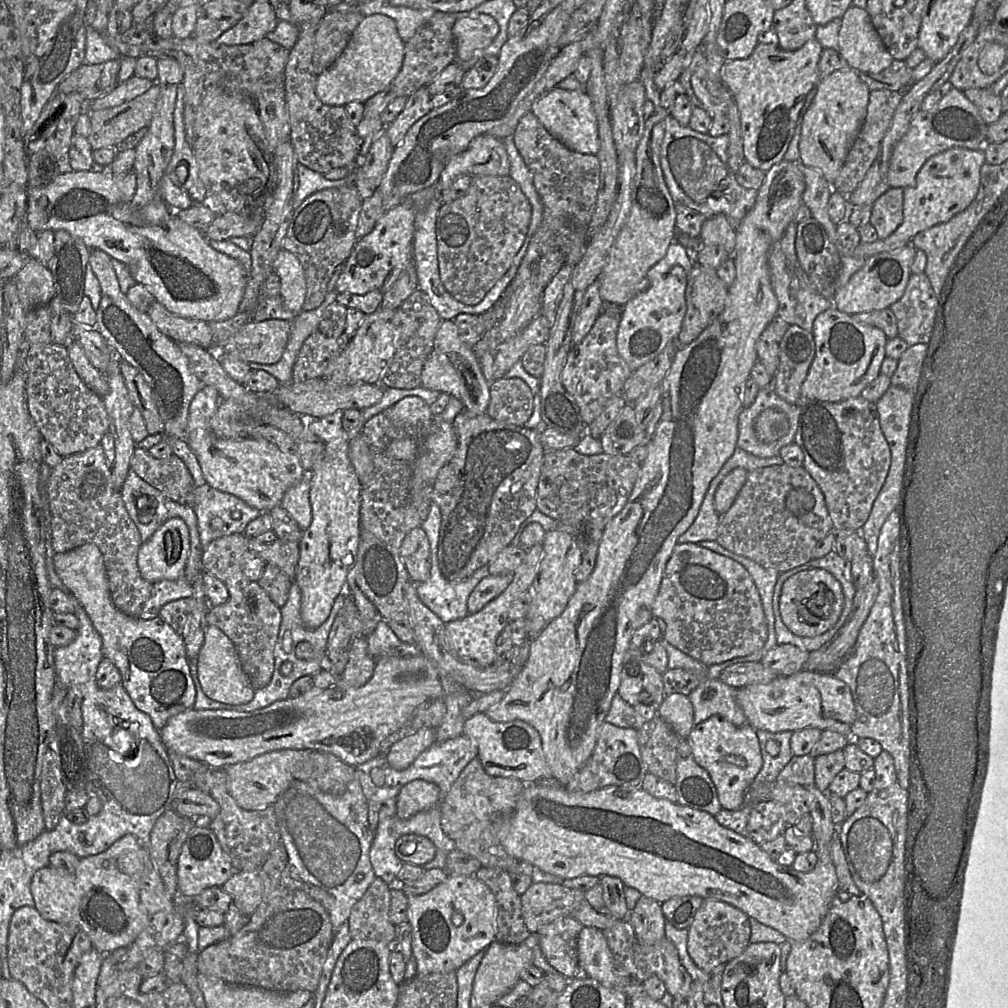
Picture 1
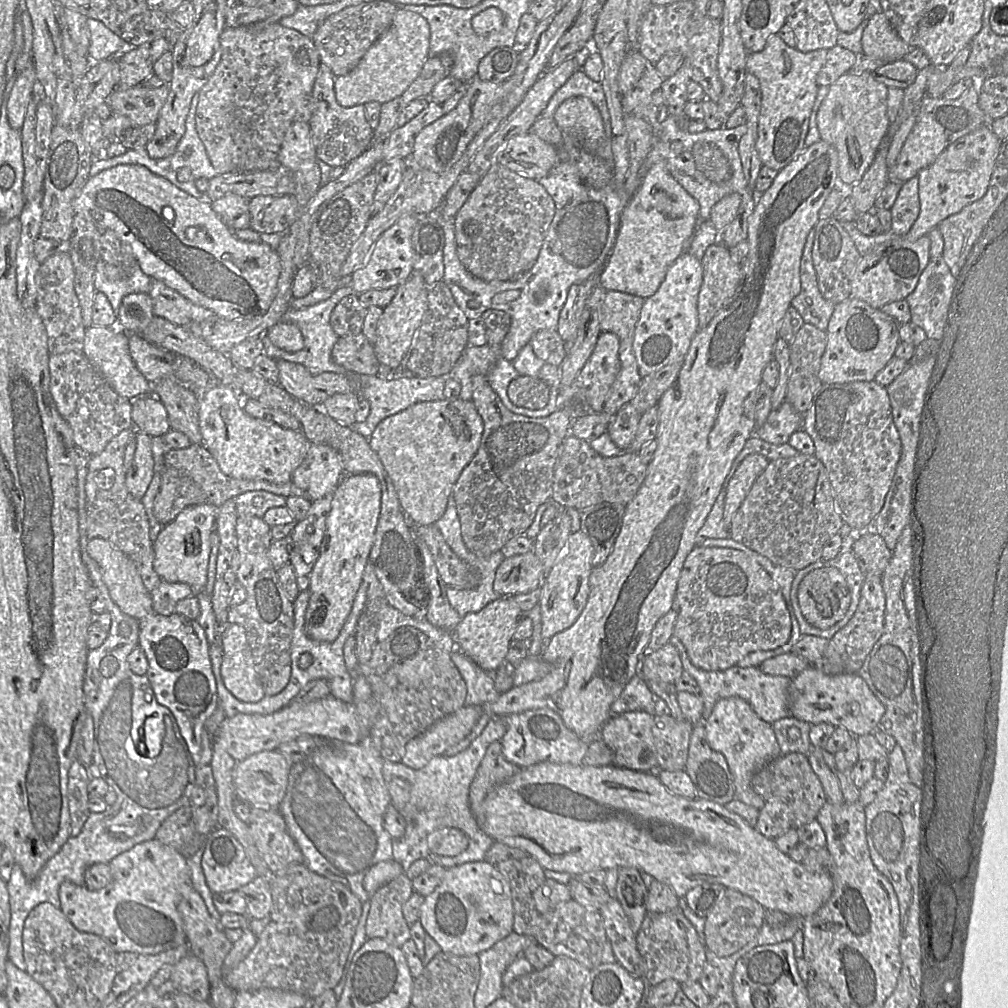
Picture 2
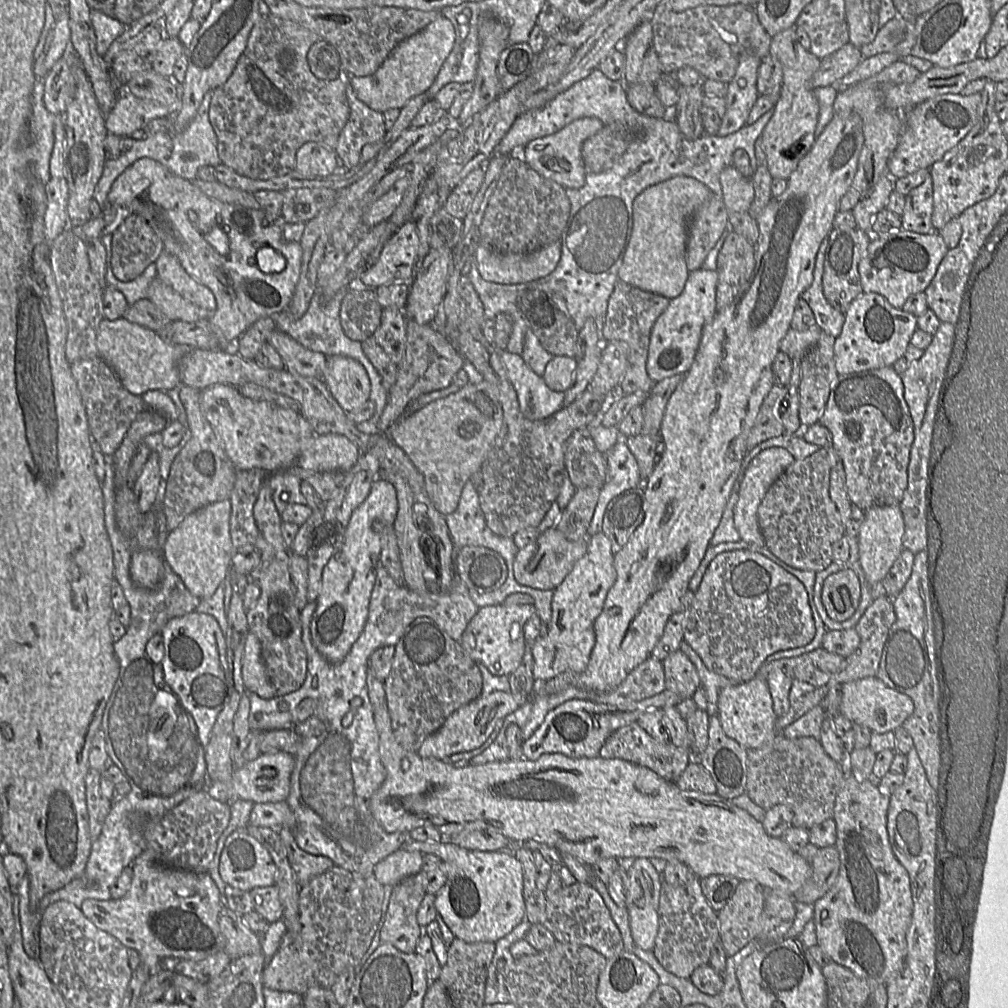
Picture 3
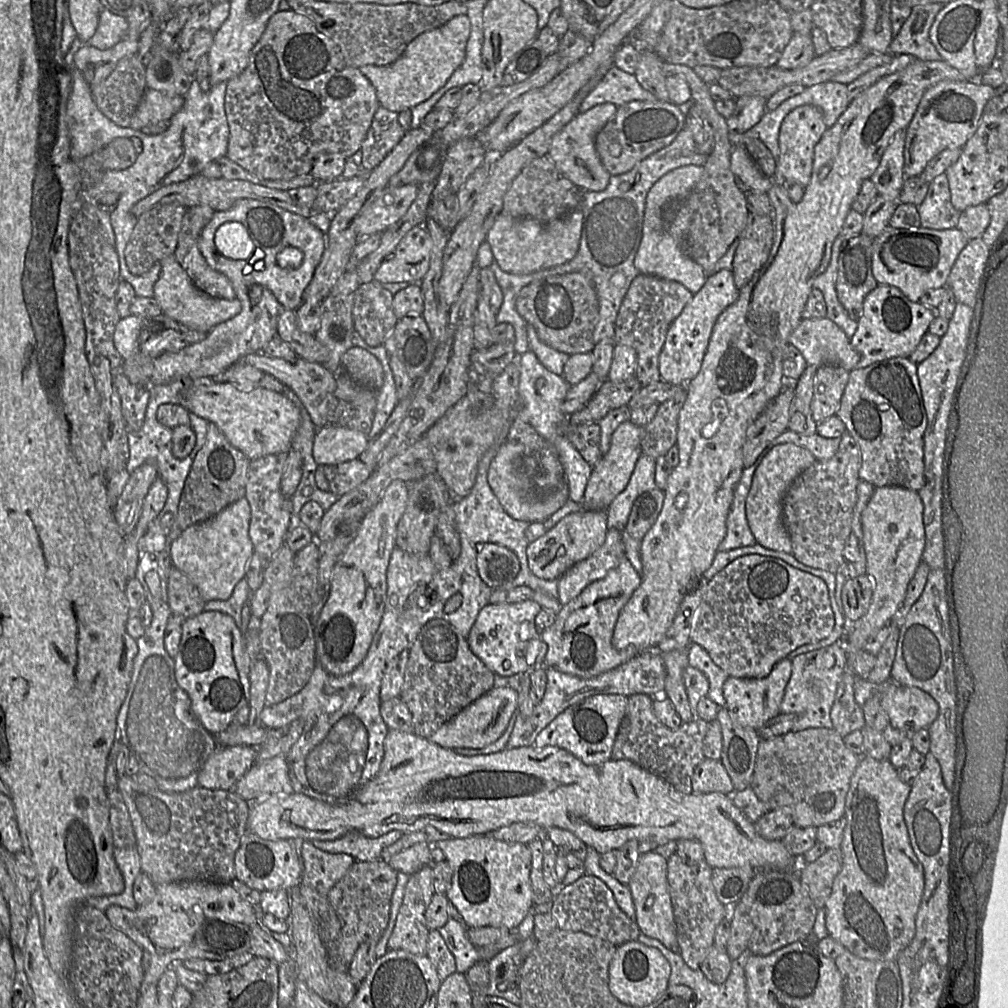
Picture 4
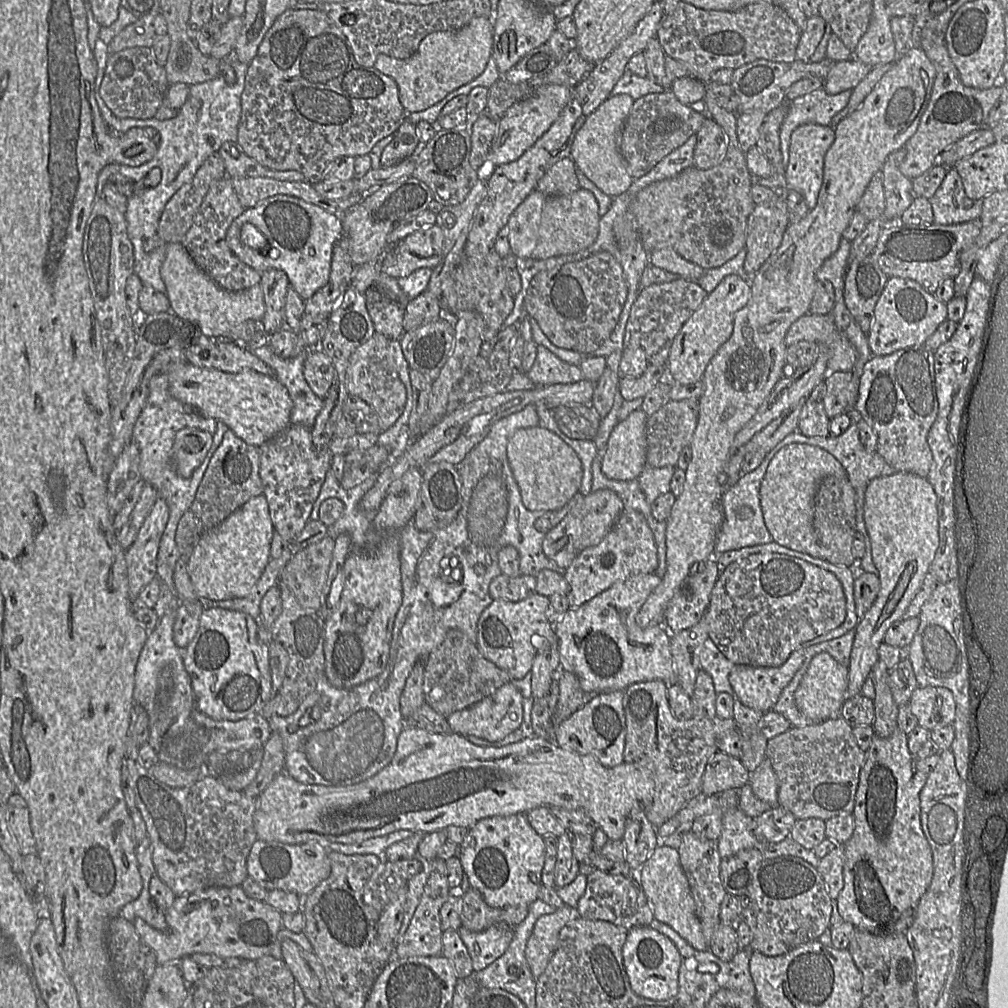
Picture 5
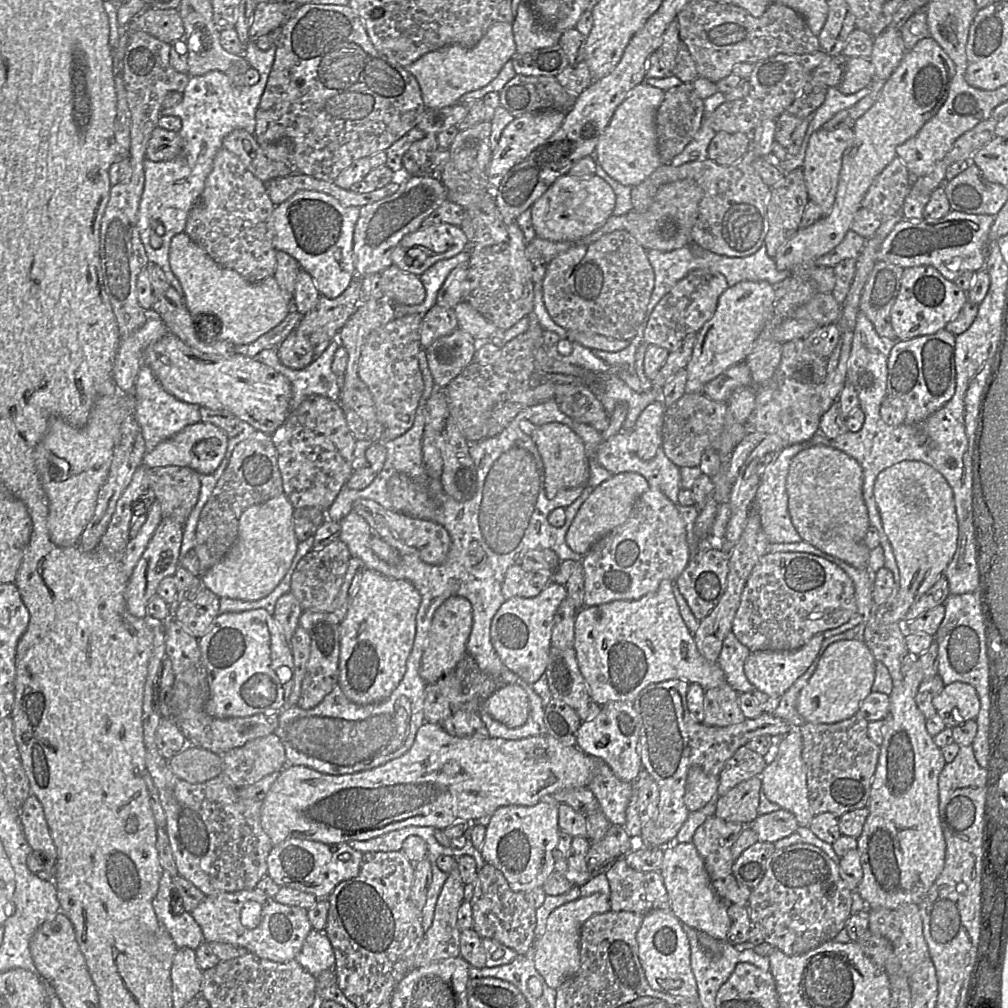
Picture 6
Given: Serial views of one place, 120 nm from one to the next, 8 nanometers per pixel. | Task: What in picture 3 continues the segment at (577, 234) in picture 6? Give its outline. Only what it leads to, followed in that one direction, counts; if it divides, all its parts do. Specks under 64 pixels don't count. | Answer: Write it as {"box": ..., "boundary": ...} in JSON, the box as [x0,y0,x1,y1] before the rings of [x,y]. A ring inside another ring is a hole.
{"box":[475,241,560,284],"boundary":[[[559,241],[526,254],[502,254],[479,244],[475,254],[480,276],[497,284],[520,284],[548,276],[555,270],[560,258]]]}

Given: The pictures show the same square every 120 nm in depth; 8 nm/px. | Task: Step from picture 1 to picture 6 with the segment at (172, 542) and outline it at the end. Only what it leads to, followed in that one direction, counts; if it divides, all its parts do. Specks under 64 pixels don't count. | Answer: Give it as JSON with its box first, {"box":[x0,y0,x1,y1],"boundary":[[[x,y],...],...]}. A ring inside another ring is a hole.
{"box":[200,494,300,601],"boundary":[[[284,494],[247,508],[240,516],[238,538],[233,547],[219,563],[200,574],[203,587],[219,598],[256,601],[268,596],[286,576],[300,543],[293,526],[294,511]]]}

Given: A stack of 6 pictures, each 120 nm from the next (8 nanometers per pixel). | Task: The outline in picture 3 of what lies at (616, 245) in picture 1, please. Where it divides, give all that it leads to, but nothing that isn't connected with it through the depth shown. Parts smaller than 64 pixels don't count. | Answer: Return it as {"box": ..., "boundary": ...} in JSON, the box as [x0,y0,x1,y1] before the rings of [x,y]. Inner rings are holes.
{"box":[618,176,712,299],"boundary":[[[675,176],[643,190],[633,202],[633,228],[618,271],[618,281],[668,299],[679,296],[690,273],[685,262],[690,224],[695,212],[708,201],[711,194],[712,192],[702,182],[688,176]]]}

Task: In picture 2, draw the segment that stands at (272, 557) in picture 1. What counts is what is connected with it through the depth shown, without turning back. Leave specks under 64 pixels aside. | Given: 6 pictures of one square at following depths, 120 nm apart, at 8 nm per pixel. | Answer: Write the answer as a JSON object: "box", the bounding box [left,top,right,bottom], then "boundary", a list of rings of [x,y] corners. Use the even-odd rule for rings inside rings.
{"box":[286,494,332,591],"boundary":[[[332,494],[312,503],[305,519],[295,522],[286,537],[289,543],[289,563],[296,574],[300,591],[308,591],[312,569],[322,550],[326,520],[331,510]]]}

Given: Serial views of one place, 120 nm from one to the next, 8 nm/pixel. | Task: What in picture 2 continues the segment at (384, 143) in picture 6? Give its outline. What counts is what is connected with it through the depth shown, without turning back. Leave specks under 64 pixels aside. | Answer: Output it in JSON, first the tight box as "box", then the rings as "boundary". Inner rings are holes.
{"box":[196,22,320,174],"boundary":[[[256,22],[225,28],[220,36],[221,58],[206,84],[197,93],[196,130],[217,174],[277,169],[278,152],[286,133],[296,122],[308,123],[314,110],[312,96],[320,72],[319,53],[312,41],[279,22]]]}

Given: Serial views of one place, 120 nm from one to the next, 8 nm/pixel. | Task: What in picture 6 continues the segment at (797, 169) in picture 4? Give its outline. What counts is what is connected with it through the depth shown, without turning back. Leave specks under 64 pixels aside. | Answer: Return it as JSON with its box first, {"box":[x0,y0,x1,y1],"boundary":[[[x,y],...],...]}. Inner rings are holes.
{"box":[802,128,854,215],"boundary":[[[852,128],[829,131],[819,129],[808,139],[802,171],[809,201],[817,204],[824,215],[828,215],[835,202],[842,158],[847,149],[853,144],[854,133]]]}

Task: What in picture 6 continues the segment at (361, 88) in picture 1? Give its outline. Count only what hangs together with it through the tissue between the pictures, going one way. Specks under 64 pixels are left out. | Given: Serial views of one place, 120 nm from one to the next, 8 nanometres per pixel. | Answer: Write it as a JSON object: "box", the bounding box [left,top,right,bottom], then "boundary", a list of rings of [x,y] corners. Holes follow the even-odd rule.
{"box":[405,23,515,109],"boundary":[[[497,23],[472,48],[445,46],[426,53],[405,68],[417,79],[426,109],[436,109],[453,106],[464,94],[488,85],[515,55],[511,23]]]}

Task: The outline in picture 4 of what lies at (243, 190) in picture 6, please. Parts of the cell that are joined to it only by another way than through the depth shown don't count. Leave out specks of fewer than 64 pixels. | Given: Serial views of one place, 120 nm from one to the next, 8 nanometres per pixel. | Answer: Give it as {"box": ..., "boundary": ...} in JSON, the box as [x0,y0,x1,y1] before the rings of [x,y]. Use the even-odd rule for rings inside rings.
{"box":[173,206,236,300],"boundary":[[[209,206],[187,209],[173,256],[201,292],[212,298],[232,300],[236,294],[230,280],[211,268],[199,250],[200,234],[214,212]]]}

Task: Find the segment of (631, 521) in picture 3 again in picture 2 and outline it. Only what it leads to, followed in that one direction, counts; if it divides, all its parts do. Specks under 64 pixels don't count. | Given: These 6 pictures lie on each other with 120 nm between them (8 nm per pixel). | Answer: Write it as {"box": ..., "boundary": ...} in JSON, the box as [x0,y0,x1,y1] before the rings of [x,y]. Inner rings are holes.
{"box":[579,502,627,568],"boundary":[[[602,502],[579,511],[579,531],[589,538],[594,549],[592,559],[593,568],[603,564],[612,552],[616,538],[622,526],[626,505],[627,504],[623,503]]]}

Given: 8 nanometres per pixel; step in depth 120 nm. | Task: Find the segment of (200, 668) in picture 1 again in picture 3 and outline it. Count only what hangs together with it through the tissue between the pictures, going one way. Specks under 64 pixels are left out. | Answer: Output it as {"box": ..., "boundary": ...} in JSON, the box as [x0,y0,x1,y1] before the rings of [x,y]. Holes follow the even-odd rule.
{"box":[241,632,275,699],"boundary":[[[248,632],[245,638],[241,657],[241,676],[245,691],[254,693],[262,699],[275,697],[275,688],[261,655],[261,644],[253,632]]]}

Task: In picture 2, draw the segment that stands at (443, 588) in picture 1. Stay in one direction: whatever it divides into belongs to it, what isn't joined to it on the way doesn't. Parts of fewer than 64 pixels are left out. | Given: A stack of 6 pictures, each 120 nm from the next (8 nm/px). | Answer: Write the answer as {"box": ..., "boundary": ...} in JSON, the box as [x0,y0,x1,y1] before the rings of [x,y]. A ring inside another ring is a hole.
{"box":[446,559,502,617],"boundary":[[[486,559],[483,562],[482,583],[473,589],[458,589],[446,586],[446,595],[451,606],[458,612],[460,617],[473,612],[478,612],[491,602],[502,598],[493,589],[495,572]]]}

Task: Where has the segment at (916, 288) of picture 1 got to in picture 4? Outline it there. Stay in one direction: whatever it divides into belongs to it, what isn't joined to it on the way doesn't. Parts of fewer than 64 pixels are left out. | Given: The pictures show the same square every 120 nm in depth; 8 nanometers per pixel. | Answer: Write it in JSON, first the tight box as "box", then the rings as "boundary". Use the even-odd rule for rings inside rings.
{"box":[945,237,994,307],"boundary":[[[981,237],[969,240],[959,253],[945,282],[945,287],[952,293],[956,304],[974,307],[974,293],[980,288],[984,269],[990,250],[994,243],[988,245]]]}

